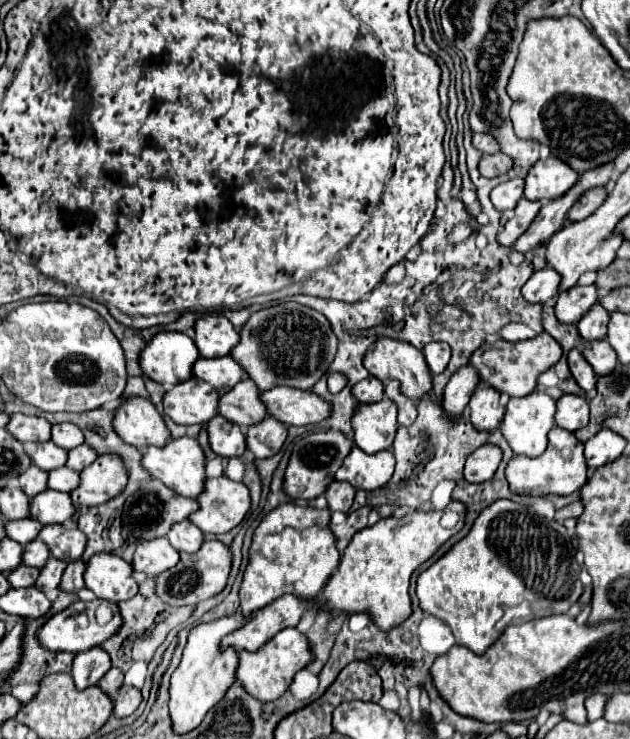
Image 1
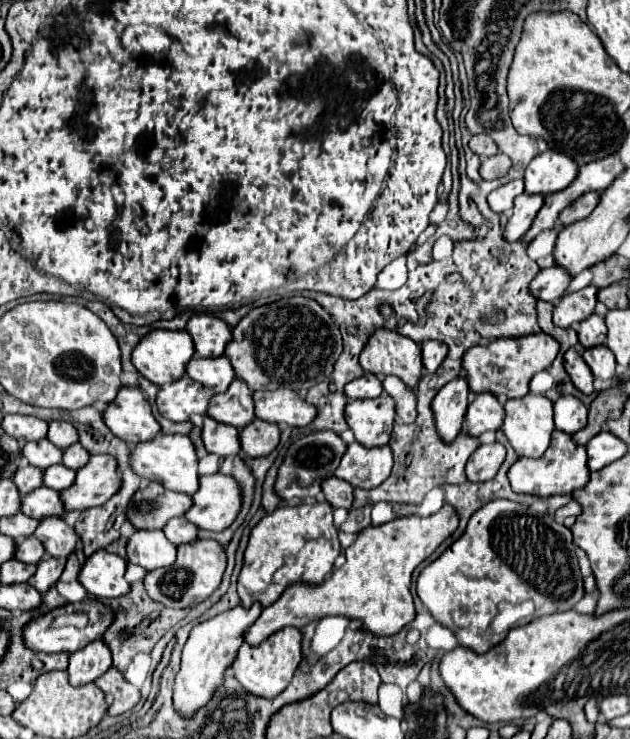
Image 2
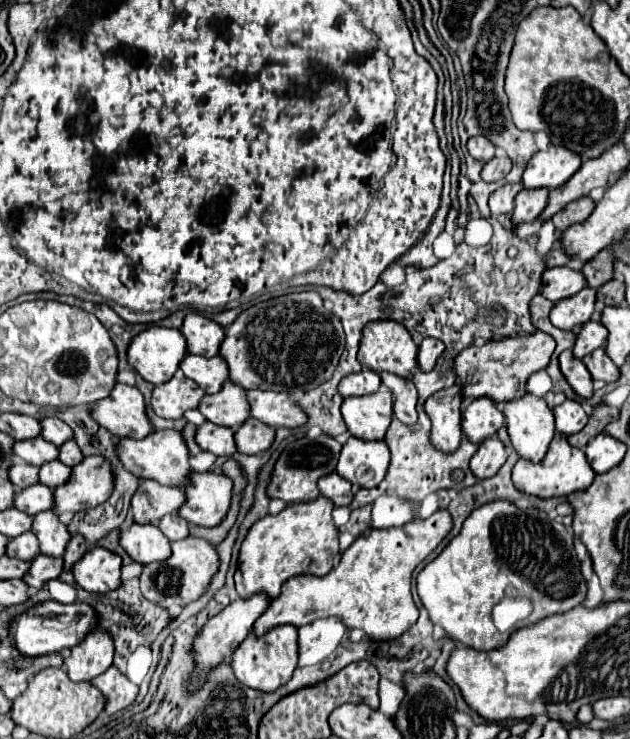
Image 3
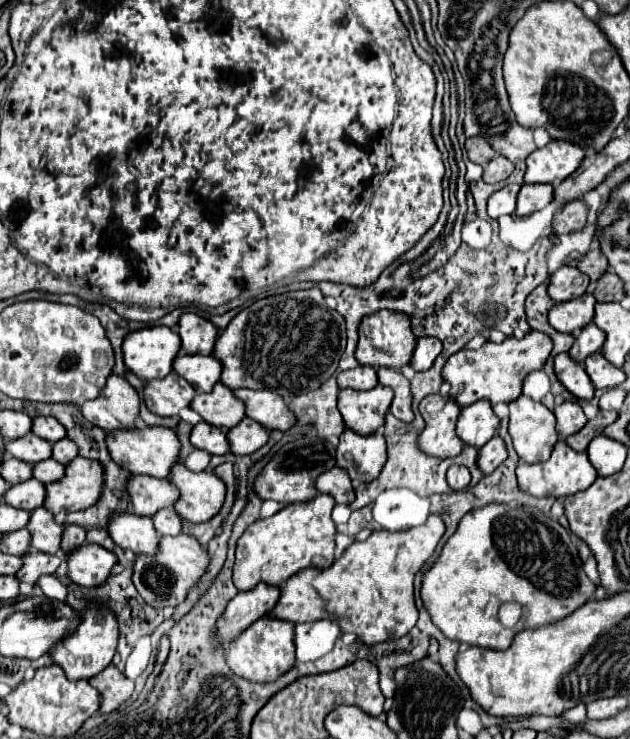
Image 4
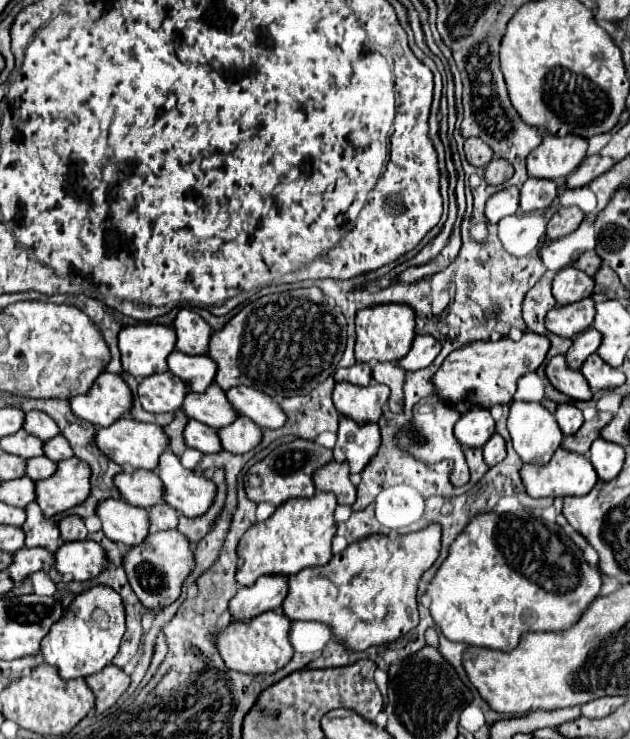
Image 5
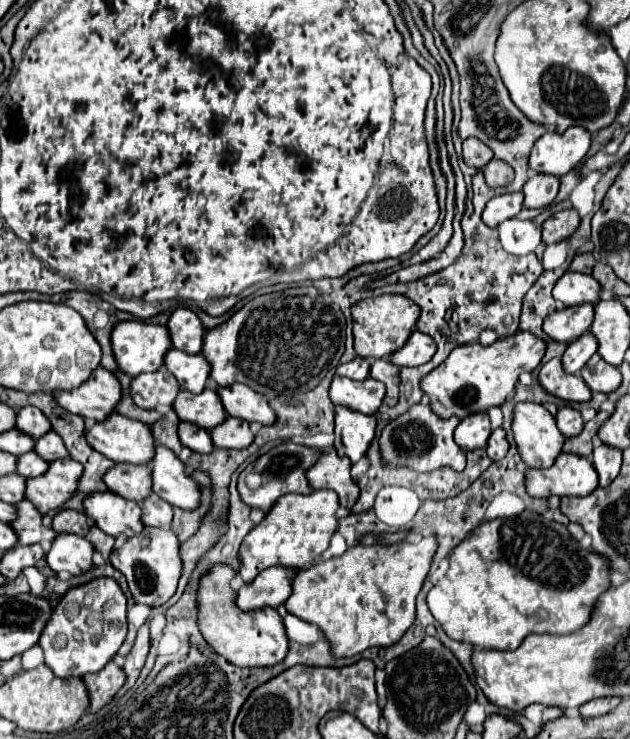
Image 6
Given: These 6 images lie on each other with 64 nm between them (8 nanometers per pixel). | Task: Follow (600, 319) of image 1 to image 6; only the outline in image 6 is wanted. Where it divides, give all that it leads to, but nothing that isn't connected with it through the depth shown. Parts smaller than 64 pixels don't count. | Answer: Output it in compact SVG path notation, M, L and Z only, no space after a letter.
M590 332L582 334L578 340L574 340L574 342L566 348L566 352L564 352L564 356L562 356L564 370L566 370L568 374L578 374L580 368L582 368L582 366L590 360L590 356L596 352L596 348L598 348L598 340L596 340Z

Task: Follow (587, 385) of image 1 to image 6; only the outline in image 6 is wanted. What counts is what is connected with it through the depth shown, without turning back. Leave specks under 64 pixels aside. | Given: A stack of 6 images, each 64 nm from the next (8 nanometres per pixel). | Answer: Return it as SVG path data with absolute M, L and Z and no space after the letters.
M560 358L548 360L542 366L540 384L546 388L546 392L570 402L588 402L592 396L586 382L582 382L582 376L564 372Z

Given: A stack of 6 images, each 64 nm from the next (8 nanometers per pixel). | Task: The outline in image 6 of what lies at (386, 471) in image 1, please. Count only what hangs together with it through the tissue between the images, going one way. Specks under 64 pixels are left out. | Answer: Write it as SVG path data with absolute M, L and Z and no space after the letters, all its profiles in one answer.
M336 406L336 440L338 456L348 456L356 464L370 448L376 432L376 418Z

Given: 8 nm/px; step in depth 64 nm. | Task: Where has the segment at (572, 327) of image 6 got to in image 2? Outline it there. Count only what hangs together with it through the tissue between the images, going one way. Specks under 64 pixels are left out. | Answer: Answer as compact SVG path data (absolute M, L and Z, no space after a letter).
M586 286L578 292L564 294L560 302L554 306L554 324L560 328L570 328L588 318L596 306L596 286Z

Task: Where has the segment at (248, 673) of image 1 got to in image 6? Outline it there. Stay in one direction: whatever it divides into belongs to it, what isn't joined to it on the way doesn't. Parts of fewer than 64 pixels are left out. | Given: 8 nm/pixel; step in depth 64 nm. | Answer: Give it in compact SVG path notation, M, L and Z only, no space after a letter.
M214 566L198 586L198 606L200 606L200 630L204 640L230 664L240 668L268 668L282 662L288 654L288 638L282 626L282 616L274 608L258 612L240 612L234 604L236 594L230 588L234 570L230 566Z

